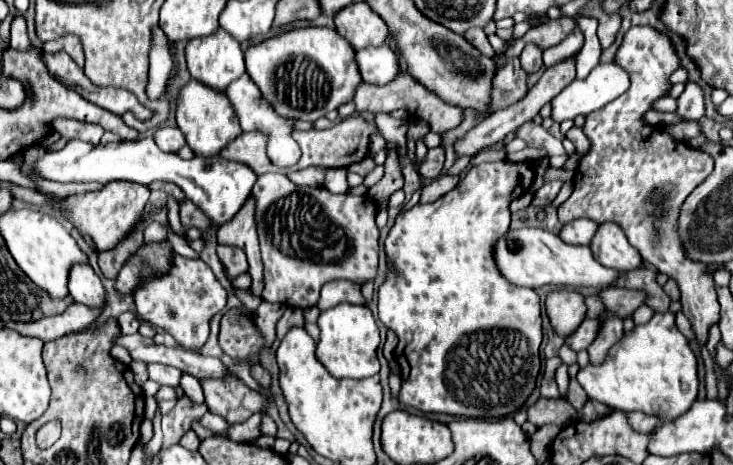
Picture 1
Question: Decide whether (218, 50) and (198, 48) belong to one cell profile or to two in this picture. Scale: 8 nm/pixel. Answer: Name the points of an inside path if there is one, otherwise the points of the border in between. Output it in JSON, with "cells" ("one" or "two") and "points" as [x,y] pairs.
{"cells":"one","points":[[208,48]]}

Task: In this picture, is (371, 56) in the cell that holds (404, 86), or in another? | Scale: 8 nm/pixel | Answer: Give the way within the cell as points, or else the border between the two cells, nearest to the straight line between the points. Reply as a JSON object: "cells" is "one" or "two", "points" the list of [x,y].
{"cells":"two","points":[[361,82],[382,86],[392,81],[392,79],[395,79],[398,75]]}

